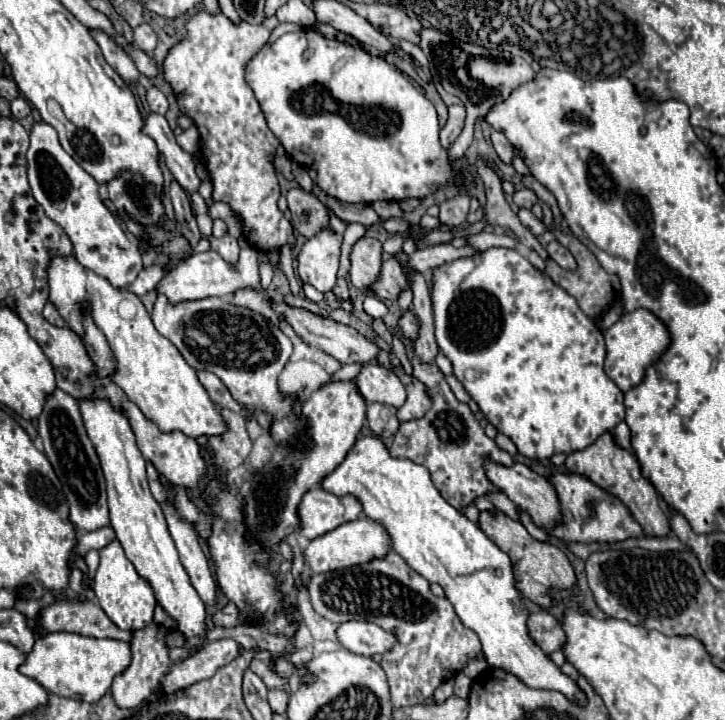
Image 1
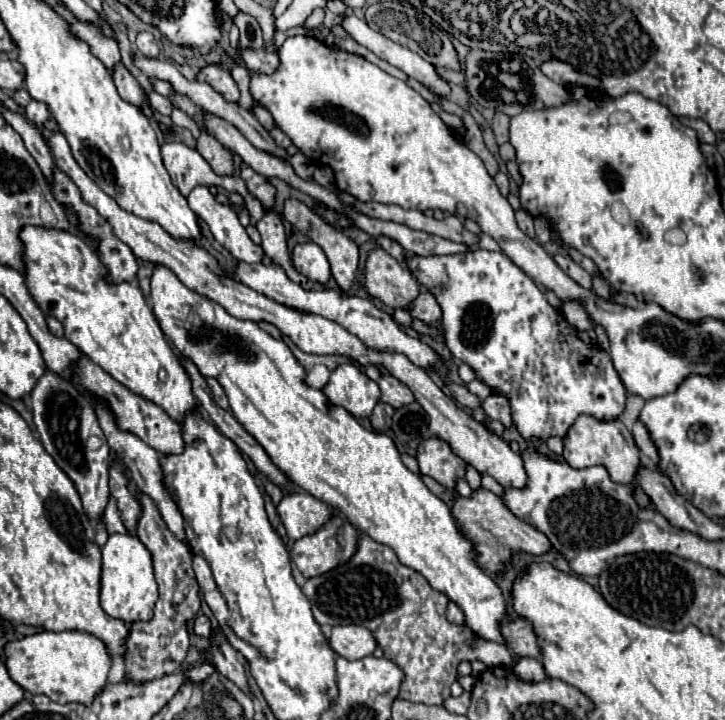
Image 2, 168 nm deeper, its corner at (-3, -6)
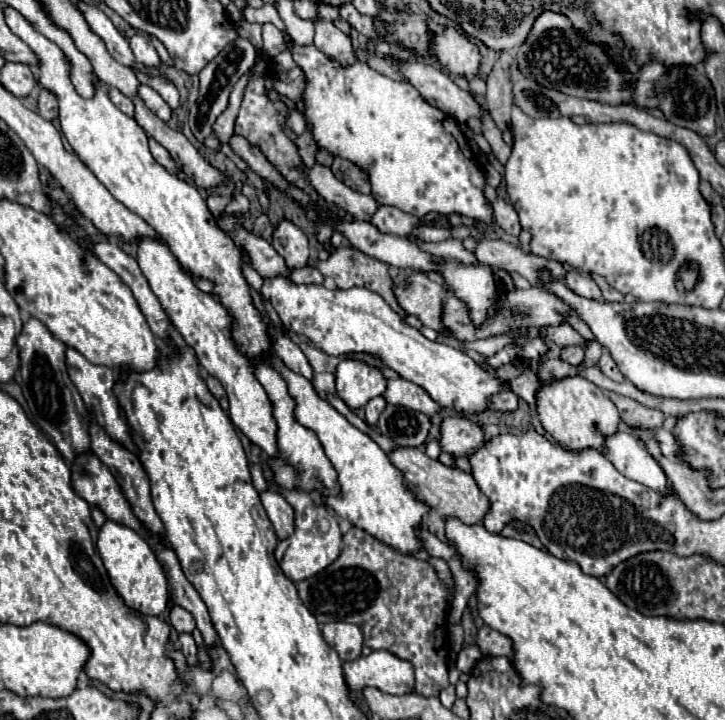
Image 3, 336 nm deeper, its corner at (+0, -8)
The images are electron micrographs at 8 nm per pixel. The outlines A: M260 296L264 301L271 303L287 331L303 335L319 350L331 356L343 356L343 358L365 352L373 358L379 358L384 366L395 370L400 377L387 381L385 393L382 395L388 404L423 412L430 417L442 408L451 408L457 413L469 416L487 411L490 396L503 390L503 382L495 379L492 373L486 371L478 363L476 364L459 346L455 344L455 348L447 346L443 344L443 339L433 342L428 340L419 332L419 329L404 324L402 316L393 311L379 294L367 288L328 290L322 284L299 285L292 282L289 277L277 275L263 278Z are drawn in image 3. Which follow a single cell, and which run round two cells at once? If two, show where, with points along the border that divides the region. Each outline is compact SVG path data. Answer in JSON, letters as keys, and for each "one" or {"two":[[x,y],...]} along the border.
{"A":{"two":[[400,377],[416,383],[441,408]]}}

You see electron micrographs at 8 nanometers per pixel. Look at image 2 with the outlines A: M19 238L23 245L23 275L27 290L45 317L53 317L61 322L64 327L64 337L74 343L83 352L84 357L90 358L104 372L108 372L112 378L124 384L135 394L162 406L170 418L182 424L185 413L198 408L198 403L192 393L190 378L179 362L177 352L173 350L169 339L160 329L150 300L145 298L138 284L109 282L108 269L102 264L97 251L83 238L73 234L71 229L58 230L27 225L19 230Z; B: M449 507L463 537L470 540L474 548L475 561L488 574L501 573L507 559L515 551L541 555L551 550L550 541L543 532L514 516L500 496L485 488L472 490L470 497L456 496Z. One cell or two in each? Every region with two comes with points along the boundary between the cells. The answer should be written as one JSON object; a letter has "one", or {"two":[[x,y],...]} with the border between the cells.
{"A":"one","B":"one"}

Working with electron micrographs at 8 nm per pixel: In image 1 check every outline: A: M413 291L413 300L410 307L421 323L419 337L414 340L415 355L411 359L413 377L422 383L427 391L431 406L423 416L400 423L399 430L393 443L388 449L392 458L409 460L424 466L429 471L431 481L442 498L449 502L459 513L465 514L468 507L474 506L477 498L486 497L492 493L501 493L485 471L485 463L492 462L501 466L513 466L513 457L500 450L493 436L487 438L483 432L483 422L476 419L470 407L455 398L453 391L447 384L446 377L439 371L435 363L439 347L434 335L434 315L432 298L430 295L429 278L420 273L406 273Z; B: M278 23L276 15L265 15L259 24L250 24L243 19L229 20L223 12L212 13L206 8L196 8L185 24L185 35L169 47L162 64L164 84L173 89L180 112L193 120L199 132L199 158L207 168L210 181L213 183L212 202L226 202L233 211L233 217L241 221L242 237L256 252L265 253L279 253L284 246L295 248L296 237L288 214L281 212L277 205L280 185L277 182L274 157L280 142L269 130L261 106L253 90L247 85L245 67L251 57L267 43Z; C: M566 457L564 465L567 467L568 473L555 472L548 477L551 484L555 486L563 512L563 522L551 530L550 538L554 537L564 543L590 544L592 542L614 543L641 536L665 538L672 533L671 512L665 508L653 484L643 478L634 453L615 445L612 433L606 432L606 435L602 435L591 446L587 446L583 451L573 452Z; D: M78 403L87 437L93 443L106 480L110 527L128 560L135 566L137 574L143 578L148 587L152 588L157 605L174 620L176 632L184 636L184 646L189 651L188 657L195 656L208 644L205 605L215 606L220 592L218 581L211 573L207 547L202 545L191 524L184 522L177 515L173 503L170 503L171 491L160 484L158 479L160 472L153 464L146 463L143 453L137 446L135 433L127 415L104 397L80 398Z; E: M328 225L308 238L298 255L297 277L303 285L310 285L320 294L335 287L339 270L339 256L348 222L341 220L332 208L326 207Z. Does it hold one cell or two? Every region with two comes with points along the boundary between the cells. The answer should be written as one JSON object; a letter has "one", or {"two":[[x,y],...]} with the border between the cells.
{"A":"one","B":"one","C":{"two":[[568,473],[584,475],[613,494],[627,509],[644,535]]},"D":{"two":[[146,463],[145,473],[150,492],[162,508],[180,563],[198,597],[205,604]]},"E":"one"}

